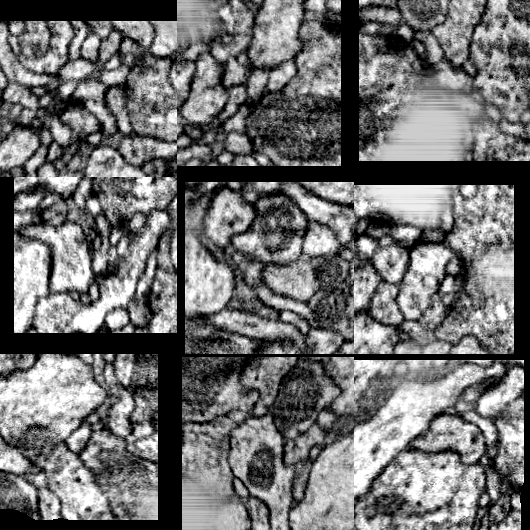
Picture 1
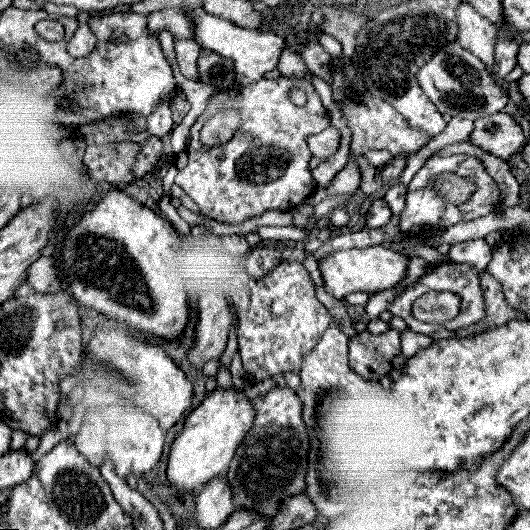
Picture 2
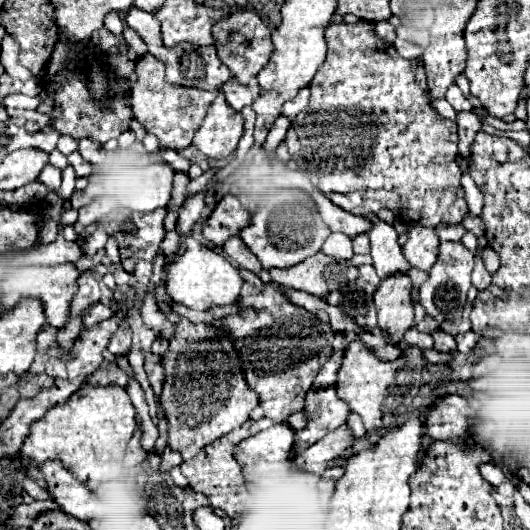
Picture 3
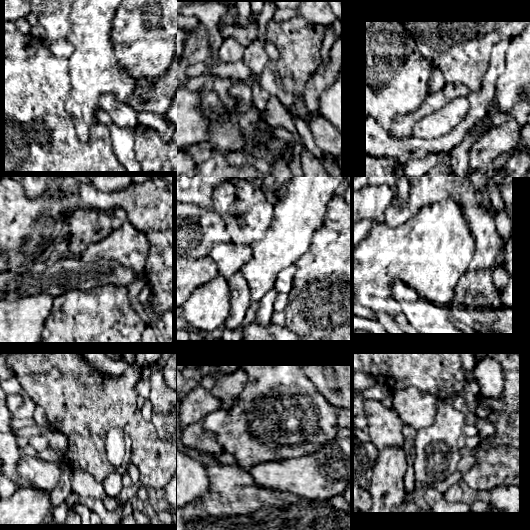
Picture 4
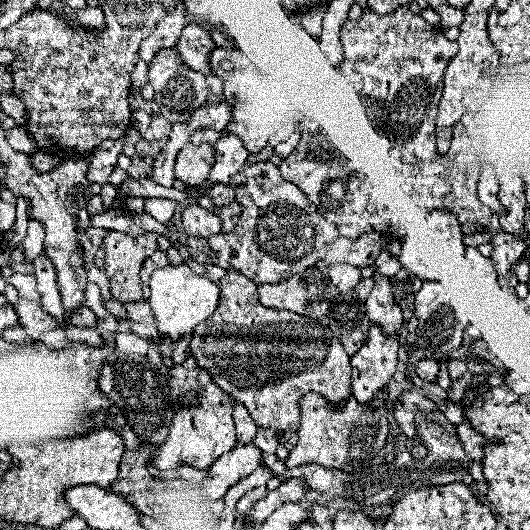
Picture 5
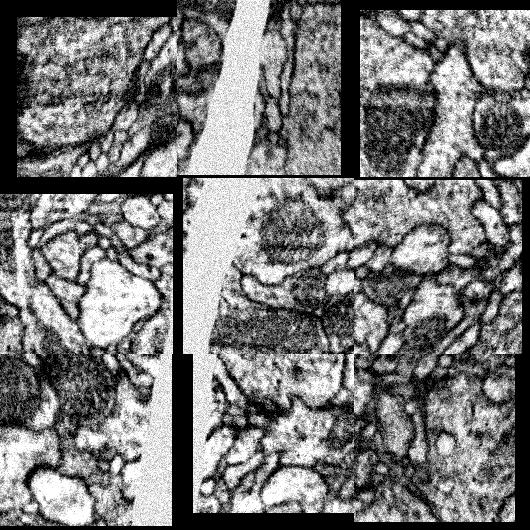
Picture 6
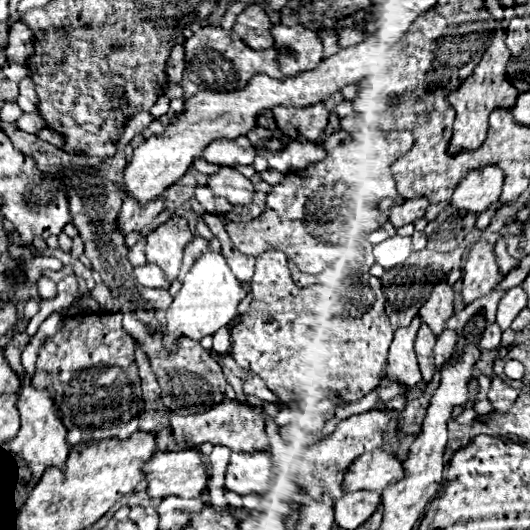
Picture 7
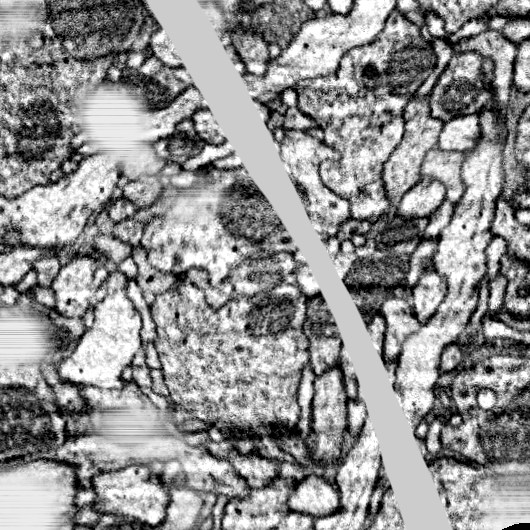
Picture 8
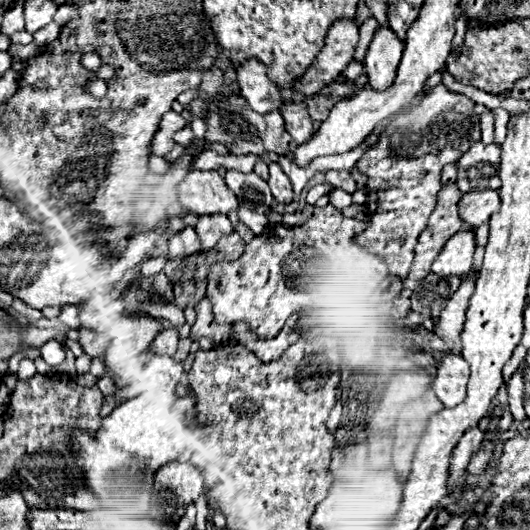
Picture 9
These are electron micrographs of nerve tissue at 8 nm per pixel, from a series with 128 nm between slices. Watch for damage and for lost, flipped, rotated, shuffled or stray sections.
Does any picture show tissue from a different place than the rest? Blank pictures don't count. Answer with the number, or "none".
2

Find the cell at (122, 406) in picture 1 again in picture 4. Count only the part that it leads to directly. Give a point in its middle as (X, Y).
(315, 174)

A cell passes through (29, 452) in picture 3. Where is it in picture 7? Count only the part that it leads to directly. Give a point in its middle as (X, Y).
(98, 475)

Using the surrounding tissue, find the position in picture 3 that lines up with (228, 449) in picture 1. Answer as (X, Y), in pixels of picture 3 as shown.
(244, 456)

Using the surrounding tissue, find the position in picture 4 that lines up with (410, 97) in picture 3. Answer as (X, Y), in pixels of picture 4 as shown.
(52, 98)

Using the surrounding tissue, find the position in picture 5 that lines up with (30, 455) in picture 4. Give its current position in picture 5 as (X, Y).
(2, 128)

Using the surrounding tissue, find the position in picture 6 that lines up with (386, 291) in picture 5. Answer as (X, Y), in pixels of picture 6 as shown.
(369, 292)

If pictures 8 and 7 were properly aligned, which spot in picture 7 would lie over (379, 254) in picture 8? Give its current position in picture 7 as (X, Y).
(435, 245)

